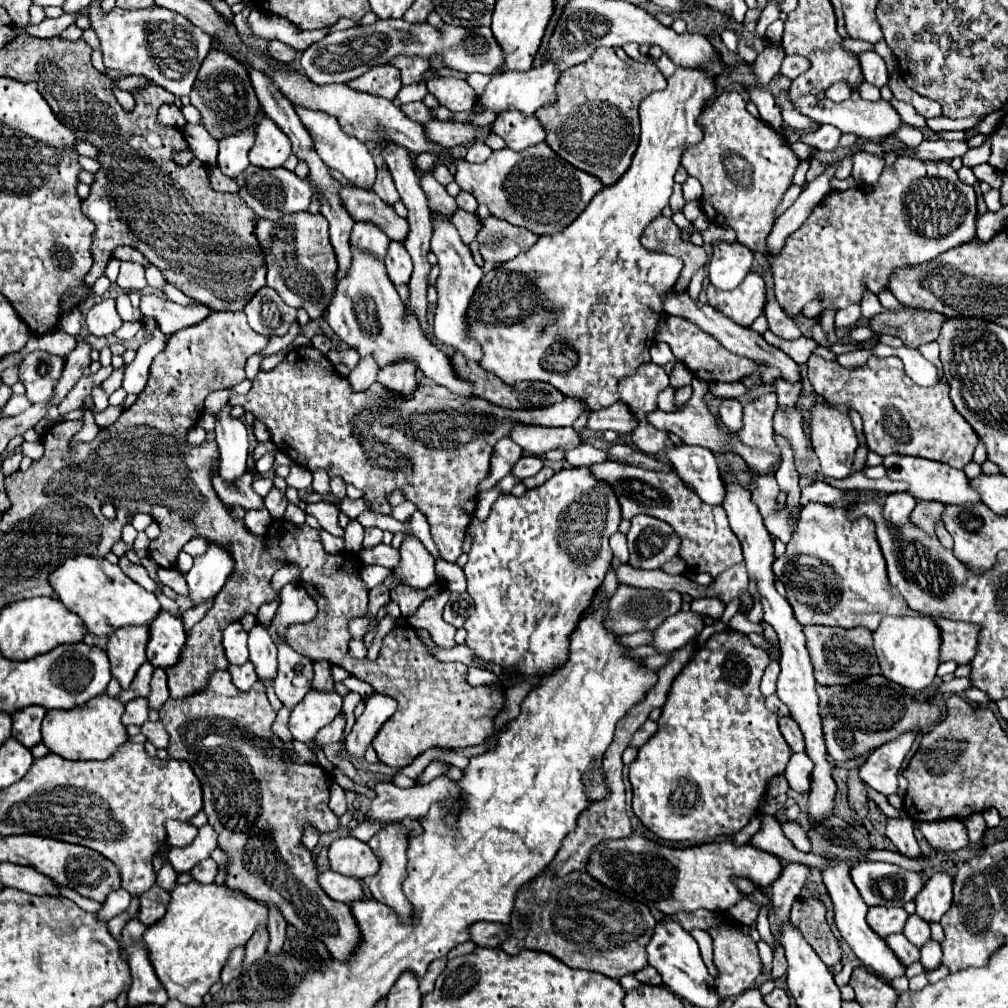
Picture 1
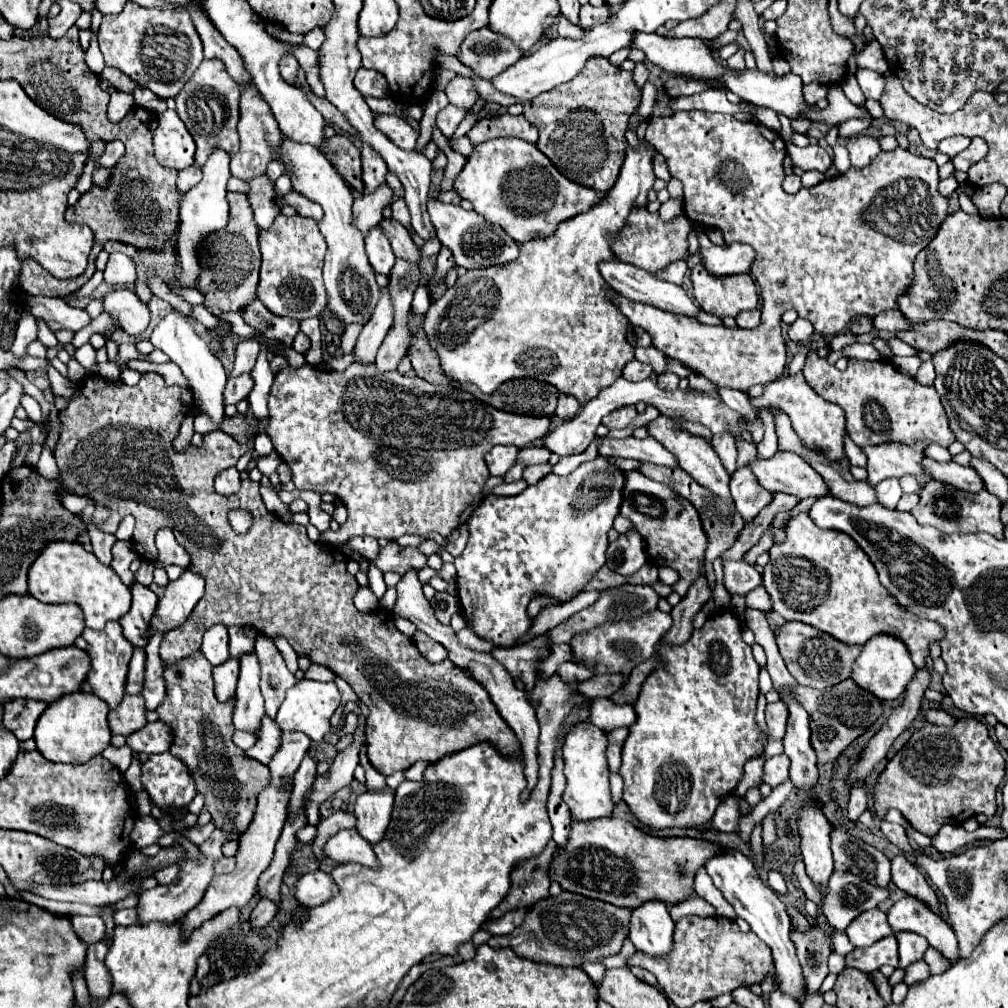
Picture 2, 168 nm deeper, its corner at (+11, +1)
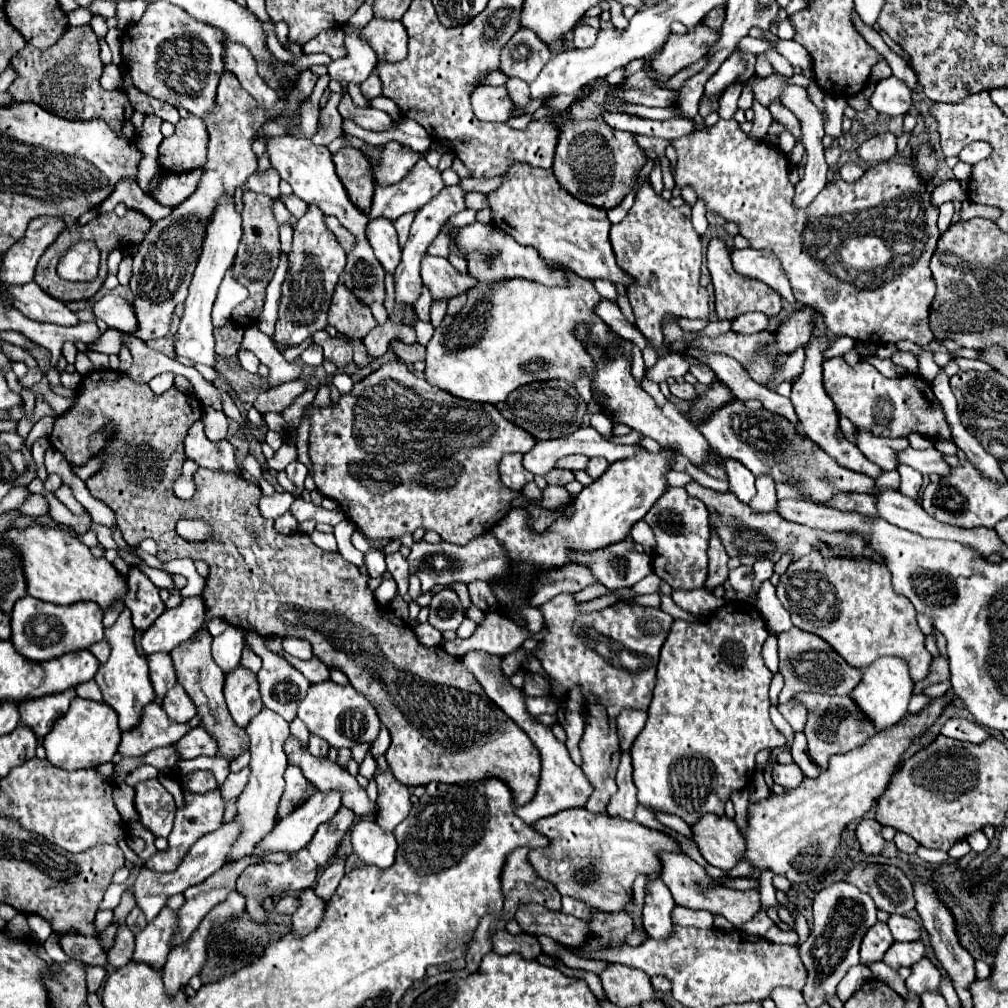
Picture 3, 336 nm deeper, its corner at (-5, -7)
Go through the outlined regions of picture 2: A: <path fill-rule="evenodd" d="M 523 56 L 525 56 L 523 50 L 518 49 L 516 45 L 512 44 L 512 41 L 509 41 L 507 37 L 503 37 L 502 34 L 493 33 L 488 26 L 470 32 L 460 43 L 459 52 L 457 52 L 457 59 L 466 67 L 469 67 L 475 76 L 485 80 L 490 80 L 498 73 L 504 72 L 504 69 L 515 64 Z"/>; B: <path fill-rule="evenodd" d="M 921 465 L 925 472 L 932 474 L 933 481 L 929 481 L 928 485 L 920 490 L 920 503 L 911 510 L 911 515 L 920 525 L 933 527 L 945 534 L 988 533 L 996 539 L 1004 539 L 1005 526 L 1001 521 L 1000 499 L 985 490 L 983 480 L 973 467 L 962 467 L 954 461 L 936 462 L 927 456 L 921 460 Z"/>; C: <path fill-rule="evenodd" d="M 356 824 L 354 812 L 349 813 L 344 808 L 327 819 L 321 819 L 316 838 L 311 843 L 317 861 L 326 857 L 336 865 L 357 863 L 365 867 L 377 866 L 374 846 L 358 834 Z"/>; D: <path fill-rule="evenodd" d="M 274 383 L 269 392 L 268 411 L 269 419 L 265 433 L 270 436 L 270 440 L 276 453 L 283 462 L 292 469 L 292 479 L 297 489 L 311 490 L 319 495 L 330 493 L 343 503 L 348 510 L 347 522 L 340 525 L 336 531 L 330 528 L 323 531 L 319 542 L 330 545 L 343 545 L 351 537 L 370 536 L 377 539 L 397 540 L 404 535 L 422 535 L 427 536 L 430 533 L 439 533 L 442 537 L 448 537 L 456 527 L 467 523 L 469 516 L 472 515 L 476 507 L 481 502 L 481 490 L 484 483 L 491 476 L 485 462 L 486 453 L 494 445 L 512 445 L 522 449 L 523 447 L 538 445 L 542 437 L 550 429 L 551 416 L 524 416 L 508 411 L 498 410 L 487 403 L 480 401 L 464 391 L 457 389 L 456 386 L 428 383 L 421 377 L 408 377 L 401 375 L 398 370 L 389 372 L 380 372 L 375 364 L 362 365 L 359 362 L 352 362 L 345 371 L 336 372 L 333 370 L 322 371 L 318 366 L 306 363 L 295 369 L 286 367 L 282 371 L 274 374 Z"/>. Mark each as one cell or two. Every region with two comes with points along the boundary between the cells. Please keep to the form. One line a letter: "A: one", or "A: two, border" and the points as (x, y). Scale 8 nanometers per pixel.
A: one
B: two, border (933, 479), (946, 482), (966, 492), (977, 493), (980, 490), (984, 490)
C: two, border (354, 828), (348, 827), (336, 832), (322, 847), (324, 857)
D: one

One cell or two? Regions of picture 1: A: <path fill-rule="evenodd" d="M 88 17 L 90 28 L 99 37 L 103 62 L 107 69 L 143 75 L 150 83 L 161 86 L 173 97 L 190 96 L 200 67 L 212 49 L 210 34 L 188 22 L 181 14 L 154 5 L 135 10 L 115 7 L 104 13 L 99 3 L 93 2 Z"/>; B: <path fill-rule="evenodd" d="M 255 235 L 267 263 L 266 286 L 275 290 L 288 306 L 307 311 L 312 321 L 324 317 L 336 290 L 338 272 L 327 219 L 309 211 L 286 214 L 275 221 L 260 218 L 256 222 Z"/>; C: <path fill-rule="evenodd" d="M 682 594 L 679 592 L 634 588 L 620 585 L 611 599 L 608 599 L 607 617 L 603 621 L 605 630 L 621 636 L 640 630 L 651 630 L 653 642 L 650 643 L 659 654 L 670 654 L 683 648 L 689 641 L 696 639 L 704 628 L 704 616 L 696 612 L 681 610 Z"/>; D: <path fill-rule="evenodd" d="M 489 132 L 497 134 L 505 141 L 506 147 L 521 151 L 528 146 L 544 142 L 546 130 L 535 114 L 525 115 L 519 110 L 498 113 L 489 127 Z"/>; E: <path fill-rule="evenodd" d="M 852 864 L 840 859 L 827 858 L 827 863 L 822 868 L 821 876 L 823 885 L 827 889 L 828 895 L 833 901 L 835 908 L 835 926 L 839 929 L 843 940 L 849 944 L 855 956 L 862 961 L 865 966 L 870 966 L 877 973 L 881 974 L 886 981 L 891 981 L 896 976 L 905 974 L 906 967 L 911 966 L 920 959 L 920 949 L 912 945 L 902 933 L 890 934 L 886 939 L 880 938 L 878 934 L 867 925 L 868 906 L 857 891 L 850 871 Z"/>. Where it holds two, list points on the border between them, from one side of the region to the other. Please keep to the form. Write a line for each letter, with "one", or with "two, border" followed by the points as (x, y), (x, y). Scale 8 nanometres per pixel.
A: one
B: one
C: two, border (681, 610), (671, 614), (652, 631)
D: one
E: two, border (885, 939), (884, 943), (886, 946), (905, 967)

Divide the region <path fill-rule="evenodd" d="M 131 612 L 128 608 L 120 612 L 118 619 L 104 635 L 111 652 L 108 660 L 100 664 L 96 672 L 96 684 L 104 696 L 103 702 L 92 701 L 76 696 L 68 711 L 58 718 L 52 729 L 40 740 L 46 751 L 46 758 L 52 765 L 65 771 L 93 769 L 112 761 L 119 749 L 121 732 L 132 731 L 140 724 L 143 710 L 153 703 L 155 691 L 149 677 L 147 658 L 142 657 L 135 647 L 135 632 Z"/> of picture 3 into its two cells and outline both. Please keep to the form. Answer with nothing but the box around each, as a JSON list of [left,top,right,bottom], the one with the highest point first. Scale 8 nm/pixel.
[[93,608,157,732],[40,696,121,771]]

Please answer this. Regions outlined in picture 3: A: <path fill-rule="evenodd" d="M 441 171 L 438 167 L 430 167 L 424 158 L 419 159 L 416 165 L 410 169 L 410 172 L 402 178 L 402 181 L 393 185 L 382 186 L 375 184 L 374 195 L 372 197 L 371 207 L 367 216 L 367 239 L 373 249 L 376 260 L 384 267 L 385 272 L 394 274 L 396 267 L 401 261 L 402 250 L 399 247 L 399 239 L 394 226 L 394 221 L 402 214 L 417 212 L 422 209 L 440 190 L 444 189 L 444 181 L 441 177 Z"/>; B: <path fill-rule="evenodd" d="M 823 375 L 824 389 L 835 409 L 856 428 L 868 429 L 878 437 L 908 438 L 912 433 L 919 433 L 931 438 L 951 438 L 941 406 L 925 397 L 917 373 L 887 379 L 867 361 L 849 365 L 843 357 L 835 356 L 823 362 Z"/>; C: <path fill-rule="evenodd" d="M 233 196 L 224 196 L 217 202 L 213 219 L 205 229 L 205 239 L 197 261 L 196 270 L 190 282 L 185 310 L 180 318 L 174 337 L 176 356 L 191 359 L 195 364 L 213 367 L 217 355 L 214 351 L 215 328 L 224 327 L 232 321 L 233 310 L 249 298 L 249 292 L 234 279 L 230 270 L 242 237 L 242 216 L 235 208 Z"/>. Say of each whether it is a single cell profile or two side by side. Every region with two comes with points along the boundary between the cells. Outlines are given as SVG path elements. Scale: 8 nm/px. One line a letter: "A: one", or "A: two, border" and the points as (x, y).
A: two, border (369, 220), (383, 216), (393, 222)
B: one
C: two, border (229, 268), (223, 274), (210, 309), (210, 318), (215, 327)

